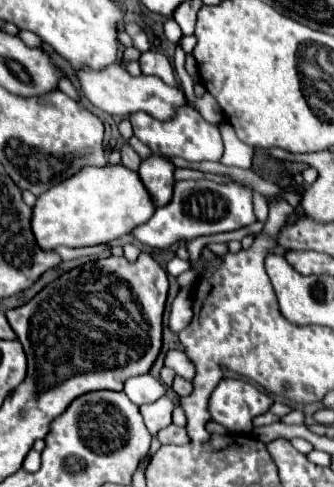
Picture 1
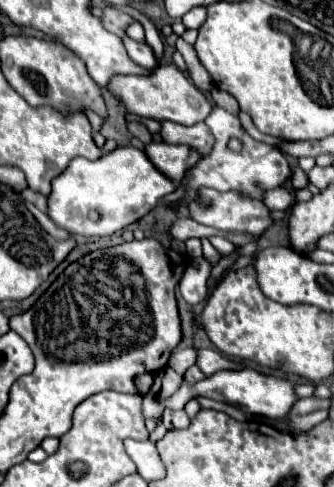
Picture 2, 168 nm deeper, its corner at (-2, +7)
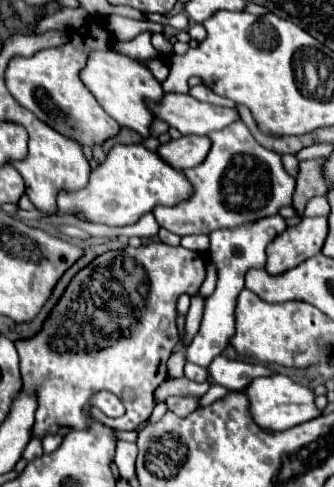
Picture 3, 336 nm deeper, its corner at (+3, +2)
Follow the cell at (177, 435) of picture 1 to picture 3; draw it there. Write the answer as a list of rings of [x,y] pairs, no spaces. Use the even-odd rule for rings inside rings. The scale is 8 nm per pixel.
[[[169,397],[165,403],[167,403],[167,411],[175,413],[177,417],[187,417],[197,409],[195,397]]]

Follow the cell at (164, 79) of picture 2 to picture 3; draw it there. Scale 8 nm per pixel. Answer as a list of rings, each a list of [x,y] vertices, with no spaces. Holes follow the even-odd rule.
[[[165,93],[159,101],[149,101],[147,105],[153,117],[175,127],[181,135],[207,135],[239,119],[233,109],[201,103],[189,93]]]

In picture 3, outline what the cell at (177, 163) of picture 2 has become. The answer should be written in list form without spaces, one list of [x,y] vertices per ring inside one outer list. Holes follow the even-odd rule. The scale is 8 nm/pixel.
[[[179,137],[171,139],[167,145],[159,145],[159,157],[171,165],[173,169],[189,169],[197,167],[209,153],[209,139],[207,137]]]

